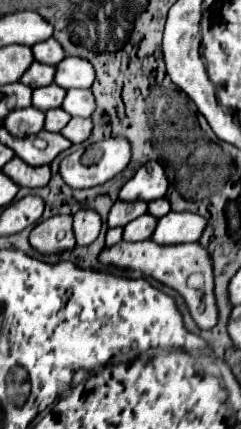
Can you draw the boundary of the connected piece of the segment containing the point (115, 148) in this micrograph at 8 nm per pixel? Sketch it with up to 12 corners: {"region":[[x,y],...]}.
{"region":[[112,137],[76,149],[60,161],[72,189],[116,177],[130,161],[130,145]]}

